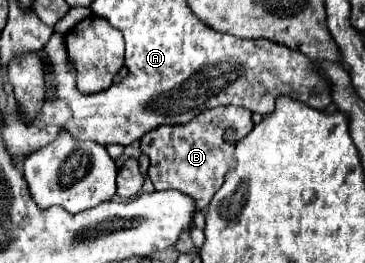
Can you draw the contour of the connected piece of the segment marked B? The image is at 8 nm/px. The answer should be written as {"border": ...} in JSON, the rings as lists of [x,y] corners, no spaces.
{"border":[[[225,105],[201,111],[183,125],[161,125],[145,133],[141,139],[141,153],[151,159],[149,177],[157,191],[175,189],[189,195],[197,209],[205,209],[215,191],[223,185],[227,171],[233,167],[235,145],[253,129],[251,111],[245,107]]]}

